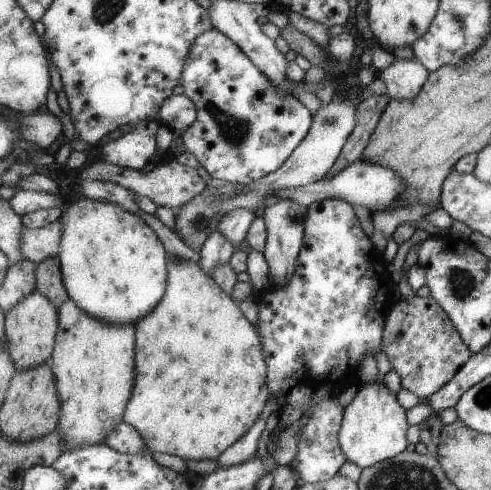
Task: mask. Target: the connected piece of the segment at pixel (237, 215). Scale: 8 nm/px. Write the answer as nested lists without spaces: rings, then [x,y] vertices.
[[[234,208],[219,221],[218,227],[220,234],[226,238],[234,248],[245,246],[248,229],[254,224],[256,213],[246,208]]]

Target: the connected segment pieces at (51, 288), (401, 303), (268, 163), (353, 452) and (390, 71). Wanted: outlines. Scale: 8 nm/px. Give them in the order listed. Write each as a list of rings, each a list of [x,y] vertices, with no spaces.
[[[53,256],[38,265],[38,291],[52,299],[60,309],[71,299],[65,285],[63,262],[60,256]]]
[[[416,294],[412,299],[401,297],[396,301],[396,306],[392,306],[387,314],[386,324],[384,325],[383,345],[381,346],[391,364],[401,378],[401,388],[410,390],[412,394],[420,397],[432,396],[440,388],[446,386],[456,376],[456,373],[470,360],[472,354],[468,350],[468,345],[464,344],[462,337],[453,320],[448,313],[432,297],[419,297]]]
[[[212,28],[200,34],[188,55],[181,85],[197,113],[192,126],[182,134],[186,150],[194,154],[212,178],[236,184],[250,184],[279,169],[310,132],[314,124],[312,112],[293,94],[276,86],[223,31]]]
[[[379,377],[376,382],[372,384],[358,384],[356,396],[344,407],[343,422],[339,430],[339,443],[343,448],[344,454],[347,460],[354,462],[356,466],[360,468],[368,468],[375,465],[378,462],[394,458],[397,454],[402,453],[406,446],[408,446],[408,440],[406,439],[406,430],[409,428],[409,424],[406,418],[406,410],[399,402],[399,398],[396,394],[392,394],[382,377]]]
[[[391,56],[390,62],[379,71],[377,78],[386,84],[386,95],[399,100],[418,96],[429,75],[416,57],[400,60]]]

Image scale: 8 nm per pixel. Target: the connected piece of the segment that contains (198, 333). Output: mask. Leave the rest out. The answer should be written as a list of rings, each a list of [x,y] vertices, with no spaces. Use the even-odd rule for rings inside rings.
[[[171,258],[169,260],[169,285],[167,293],[156,306],[154,310],[143,321],[136,322],[135,324],[135,364],[137,367],[137,377],[135,380],[135,388],[131,396],[131,402],[127,405],[126,416],[124,423],[130,424],[142,436],[142,442],[153,453],[166,453],[174,456],[179,456],[186,460],[211,460],[216,459],[226,450],[230,448],[239,438],[242,438],[252,424],[260,418],[260,414],[266,406],[266,401],[271,396],[268,390],[267,382],[267,362],[263,344],[256,333],[254,326],[244,317],[240,311],[239,302],[231,297],[223,287],[219,285],[211,277],[206,274],[195,262],[186,262],[186,260],[178,260],[178,258]]]

